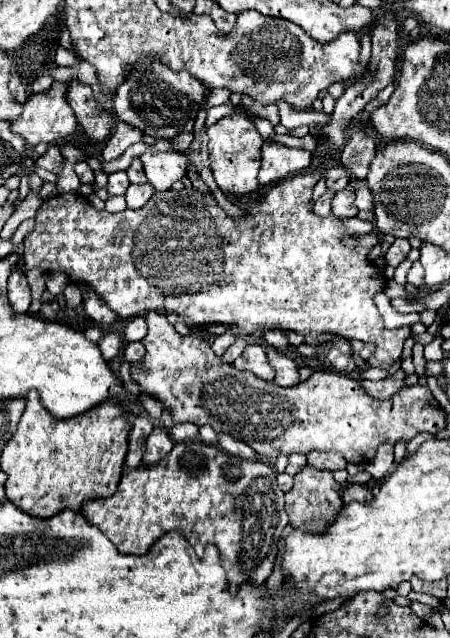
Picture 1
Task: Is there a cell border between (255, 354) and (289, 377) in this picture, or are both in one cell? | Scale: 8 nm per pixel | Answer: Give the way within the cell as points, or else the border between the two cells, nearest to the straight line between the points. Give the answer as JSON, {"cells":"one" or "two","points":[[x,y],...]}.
{"cells":"two","points":[[270,363],[270,365],[274,368],[275,371],[275,377],[273,381]]}

